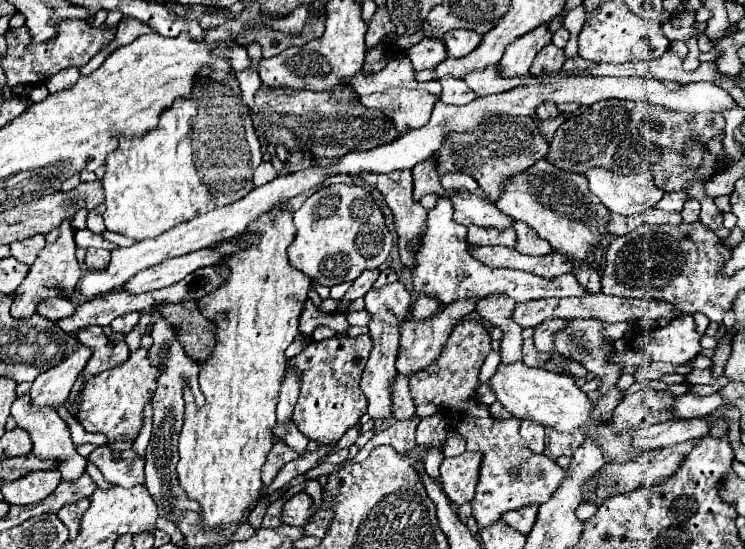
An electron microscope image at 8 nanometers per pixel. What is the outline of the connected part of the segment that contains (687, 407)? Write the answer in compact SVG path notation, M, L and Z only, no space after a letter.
M686 392L682 396L674 396L674 410L672 410L672 414L676 418L688 420L688 418L694 418L694 416L710 414L720 404L728 404L728 400L724 400L718 392L710 394L710 396L698 396L698 394Z

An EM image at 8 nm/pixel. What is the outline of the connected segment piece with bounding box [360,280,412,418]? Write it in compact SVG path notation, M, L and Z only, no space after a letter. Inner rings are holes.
M392 282L382 288L370 288L364 296L366 310L372 314L372 320L368 324L370 336L374 340L372 354L368 358L366 370L360 380L360 390L368 398L368 414L374 418L390 418L392 416L392 394L390 394L390 384L394 382L398 370L396 370L396 358L398 358L398 326L408 318L410 314L410 294L402 282Z

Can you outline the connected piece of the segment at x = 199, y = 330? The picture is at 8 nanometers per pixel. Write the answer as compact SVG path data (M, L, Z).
M182 302L182 304L166 304L158 306L158 310L176 326L178 340L182 342L186 354L194 356L198 362L204 362L206 356L214 352L216 346L216 326L214 322L206 320L196 310L196 302Z

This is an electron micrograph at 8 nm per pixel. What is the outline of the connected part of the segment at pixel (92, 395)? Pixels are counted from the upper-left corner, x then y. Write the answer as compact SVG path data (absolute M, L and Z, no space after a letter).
M138 348L136 352L130 354L130 358L122 366L96 374L94 378L88 378L82 388L80 410L76 414L78 422L88 432L102 432L108 438L108 444L134 440L144 426L142 412L156 390L154 374L158 374L158 370L150 366L146 348Z

